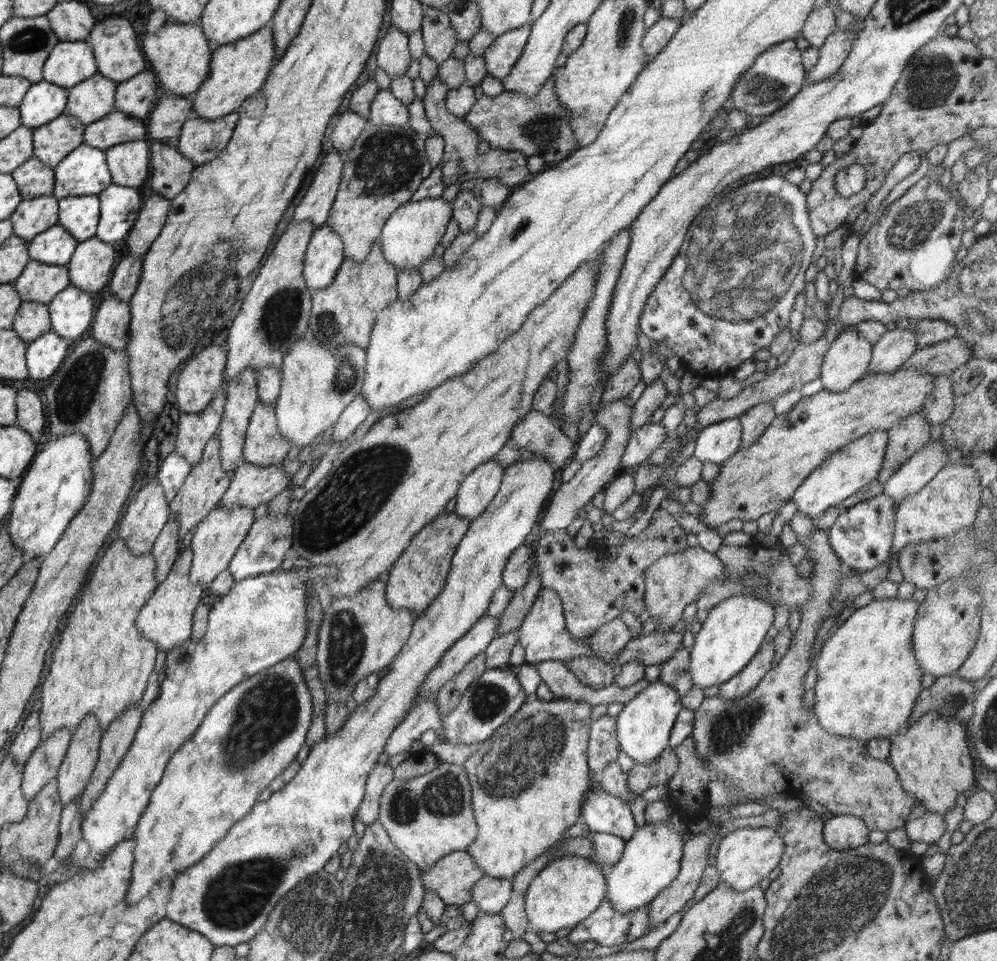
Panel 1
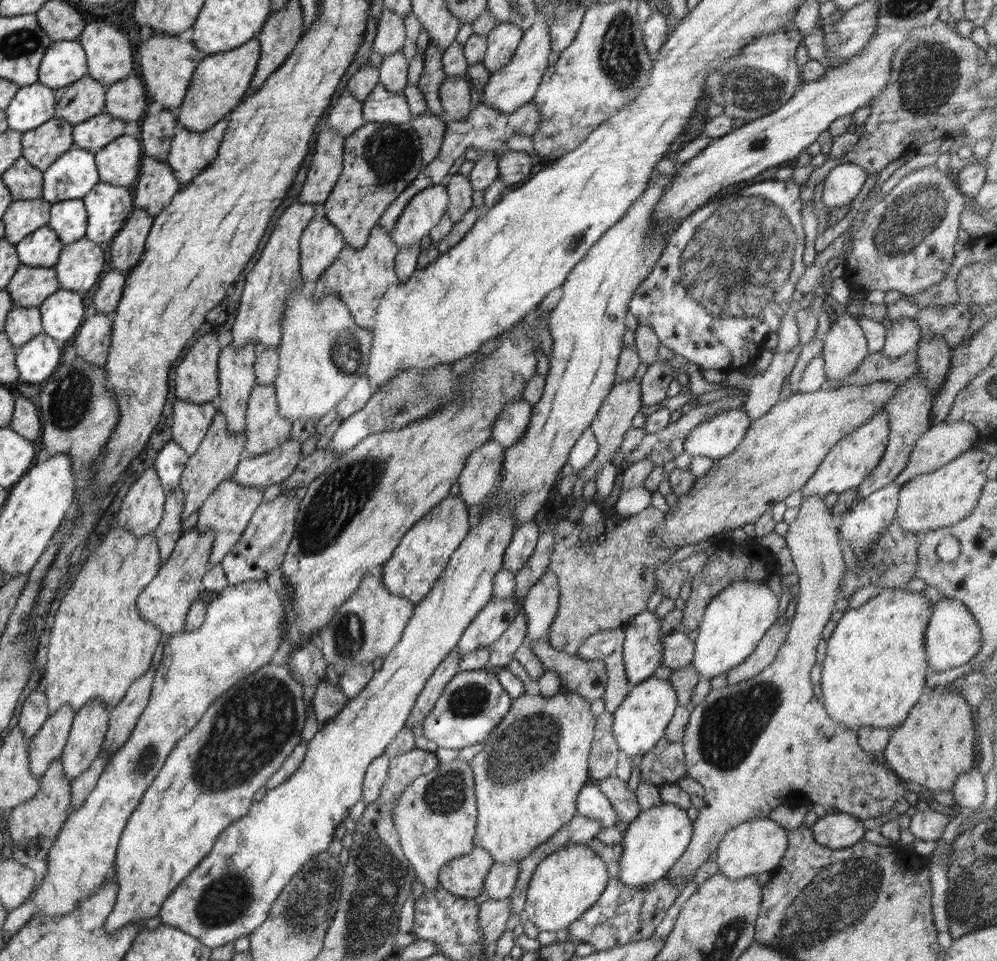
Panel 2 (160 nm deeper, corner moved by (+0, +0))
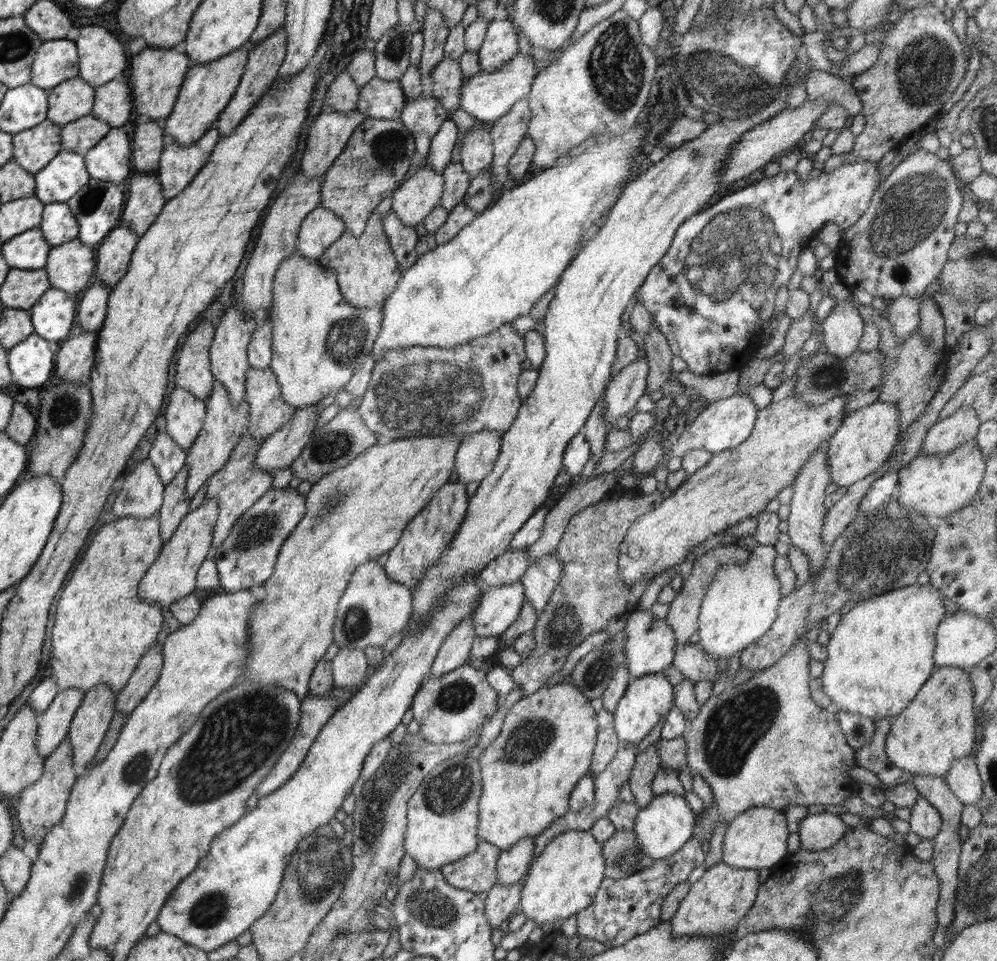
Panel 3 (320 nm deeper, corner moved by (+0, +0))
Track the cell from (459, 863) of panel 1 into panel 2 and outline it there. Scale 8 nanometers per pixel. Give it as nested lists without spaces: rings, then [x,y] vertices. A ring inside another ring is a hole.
[[[475,846],[468,855],[454,858],[440,870],[439,884],[458,898],[476,899],[494,862],[485,848]]]

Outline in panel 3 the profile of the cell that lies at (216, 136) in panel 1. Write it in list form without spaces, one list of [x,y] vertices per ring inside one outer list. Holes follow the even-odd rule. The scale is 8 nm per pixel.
[[[215,125],[190,146],[180,146],[177,142],[167,141],[156,172],[164,200],[172,200],[192,182],[196,173],[208,162],[219,138]]]

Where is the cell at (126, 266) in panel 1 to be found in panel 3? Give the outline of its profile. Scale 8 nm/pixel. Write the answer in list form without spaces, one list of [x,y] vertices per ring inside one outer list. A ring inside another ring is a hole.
[[[96,281],[90,286],[75,312],[76,324],[86,332],[97,332],[105,319],[108,297],[112,287],[105,282]]]

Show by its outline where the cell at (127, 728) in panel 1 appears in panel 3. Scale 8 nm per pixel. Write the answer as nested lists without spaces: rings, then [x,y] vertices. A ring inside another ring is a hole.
[[[157,643],[152,645],[140,658],[126,686],[116,695],[115,710],[120,711],[126,721],[160,676],[163,667],[162,648]]]

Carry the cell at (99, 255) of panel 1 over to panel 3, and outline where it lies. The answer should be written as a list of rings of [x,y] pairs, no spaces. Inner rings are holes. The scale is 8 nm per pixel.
[[[78,238],[52,247],[44,268],[51,287],[68,294],[86,288],[96,266],[92,249]]]

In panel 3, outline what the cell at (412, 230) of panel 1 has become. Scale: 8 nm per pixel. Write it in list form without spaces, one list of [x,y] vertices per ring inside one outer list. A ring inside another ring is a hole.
[[[418,158],[421,168],[414,176],[402,181],[392,192],[391,210],[405,224],[415,228],[428,213],[439,205],[444,192],[444,180],[436,174],[427,158]]]

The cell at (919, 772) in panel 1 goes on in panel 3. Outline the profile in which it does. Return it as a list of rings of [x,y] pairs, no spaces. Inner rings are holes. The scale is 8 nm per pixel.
[[[937,667],[914,700],[896,715],[885,740],[890,762],[913,775],[934,775],[945,780],[952,762],[970,755],[978,738],[976,725],[981,722],[973,704],[973,686],[967,669]]]

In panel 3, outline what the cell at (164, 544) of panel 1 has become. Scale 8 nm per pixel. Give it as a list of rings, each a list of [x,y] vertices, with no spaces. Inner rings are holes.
[[[186,464],[178,471],[172,482],[165,484],[163,490],[163,504],[160,510],[159,531],[163,544],[167,544],[168,539],[177,530],[178,525],[187,516],[190,500],[186,492],[186,481],[188,477],[188,467]]]

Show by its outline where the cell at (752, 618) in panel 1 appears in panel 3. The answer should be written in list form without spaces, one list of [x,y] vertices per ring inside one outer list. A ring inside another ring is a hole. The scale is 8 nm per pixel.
[[[760,545],[744,564],[728,563],[715,572],[701,602],[697,630],[699,645],[714,662],[732,658],[749,644],[754,644],[776,620],[782,597],[774,568],[776,555],[774,545]]]

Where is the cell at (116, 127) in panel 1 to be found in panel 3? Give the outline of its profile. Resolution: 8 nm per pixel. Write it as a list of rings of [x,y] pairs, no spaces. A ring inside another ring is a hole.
[[[86,115],[61,127],[61,148],[84,156],[112,128],[94,115]]]

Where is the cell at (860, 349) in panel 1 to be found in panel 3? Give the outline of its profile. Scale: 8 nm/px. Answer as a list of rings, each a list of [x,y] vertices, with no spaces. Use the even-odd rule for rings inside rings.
[[[848,299],[838,301],[822,323],[827,351],[844,359],[858,351],[864,325],[858,309]]]

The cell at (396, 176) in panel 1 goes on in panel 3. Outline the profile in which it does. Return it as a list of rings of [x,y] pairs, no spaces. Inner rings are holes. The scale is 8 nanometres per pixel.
[[[364,118],[321,180],[319,205],[339,216],[346,230],[360,236],[374,208],[404,181],[414,161],[414,137],[399,120]]]

